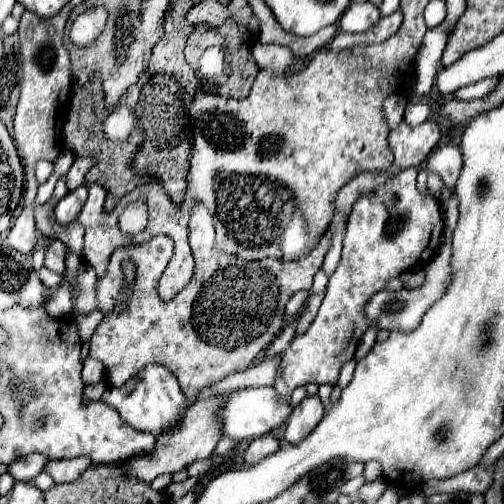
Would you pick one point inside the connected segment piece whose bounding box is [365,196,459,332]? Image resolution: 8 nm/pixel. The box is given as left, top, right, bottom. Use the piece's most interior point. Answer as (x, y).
(402, 310)

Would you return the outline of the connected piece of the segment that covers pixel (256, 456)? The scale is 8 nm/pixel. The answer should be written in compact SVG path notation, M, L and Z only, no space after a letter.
M267 434L267 436L261 436L261 438L255 438L249 448L245 450L245 462L247 464L257 464L259 460L271 456L273 452L279 450L279 442L275 436Z

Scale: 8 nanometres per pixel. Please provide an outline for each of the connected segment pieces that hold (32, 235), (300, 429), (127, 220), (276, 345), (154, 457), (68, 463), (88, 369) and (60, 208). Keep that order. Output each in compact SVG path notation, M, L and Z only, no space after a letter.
M23 208L23 212L15 218L7 234L7 244L25 256L33 252L37 244L37 226L35 226L35 216L31 208Z
M307 396L289 416L285 428L285 440L289 444L299 444L299 440L303 440L307 434L315 430L321 418L323 418L323 404L319 396Z
M135 202L125 208L125 212L119 218L119 226L127 234L137 234L147 224L147 206L143 202Z
M291 322L289 326L283 328L283 332L273 340L269 350L265 352L265 356L275 356L275 352L285 352L293 340L293 334L295 334L295 322Z
M215 394L207 400L199 400L187 408L183 414L183 424L179 424L179 432L167 432L167 436L157 436L159 444L153 454L143 454L137 458L131 458L127 462L129 472L139 476L143 482L151 482L159 474L171 474L183 468L183 464L193 464L197 460L203 460L213 454L217 442L223 438L221 422L219 422L219 412L223 408L225 394Z
M73 458L73 460L49 460L45 464L45 472L55 480L55 484L75 482L91 464L87 458Z
M87 358L85 364L83 364L83 382L85 384L97 384L101 380L105 380L105 374L103 374L103 364L99 364L99 360L93 360L93 358Z
M79 186L77 190L69 192L65 198L59 200L57 208L55 208L55 218L61 226L67 226L71 222L77 220L83 204L87 200L87 186Z

